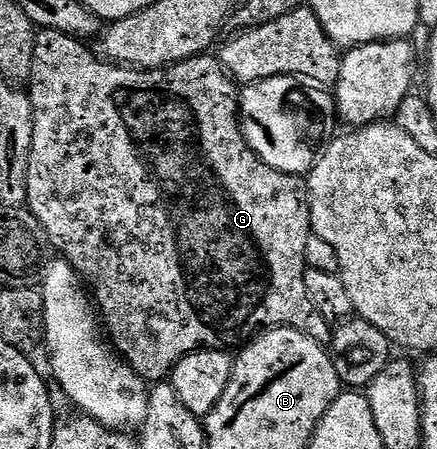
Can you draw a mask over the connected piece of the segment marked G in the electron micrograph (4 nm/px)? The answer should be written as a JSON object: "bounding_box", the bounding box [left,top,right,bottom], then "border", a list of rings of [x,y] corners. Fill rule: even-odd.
{"bounding_box":[24,30,312,384],"border":[[[55,30],[37,35],[34,64],[28,79],[34,131],[24,195],[30,200],[30,210],[45,237],[46,234],[50,237],[51,244],[62,253],[59,255],[78,271],[78,277],[92,291],[92,298],[98,301],[97,313],[115,351],[141,376],[143,382],[157,384],[173,371],[174,363],[181,358],[198,350],[241,347],[263,328],[279,325],[280,318],[274,314],[294,314],[305,302],[307,304],[306,249],[312,237],[310,195],[299,175],[273,170],[251,150],[240,125],[239,87],[217,57],[189,58],[161,70],[135,70],[105,61],[86,46],[89,45]]]}

